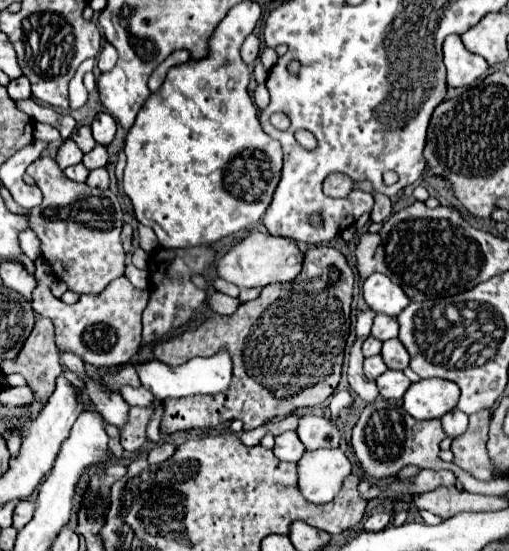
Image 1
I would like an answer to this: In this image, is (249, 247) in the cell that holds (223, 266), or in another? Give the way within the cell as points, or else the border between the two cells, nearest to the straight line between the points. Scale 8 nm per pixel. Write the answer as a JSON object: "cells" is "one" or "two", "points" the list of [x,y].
{"cells":"one","points":[[223,264]]}

